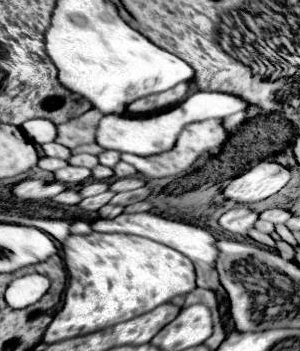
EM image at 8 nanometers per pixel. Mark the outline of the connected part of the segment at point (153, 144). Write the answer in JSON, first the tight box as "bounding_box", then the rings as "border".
{"bounding_box":[97,91,249,157],"border":[[[197,91],[197,93],[189,95],[183,103],[179,103],[167,111],[161,111],[157,115],[149,115],[149,117],[105,115],[97,127],[97,143],[103,149],[115,149],[121,153],[133,153],[133,155],[141,155],[141,157],[163,153],[175,145],[175,139],[179,137],[179,133],[183,131],[185,125],[197,123],[197,121],[207,121],[213,117],[225,119],[225,117],[245,109],[247,105],[249,103],[245,103],[245,99],[229,95],[229,93]]]}

